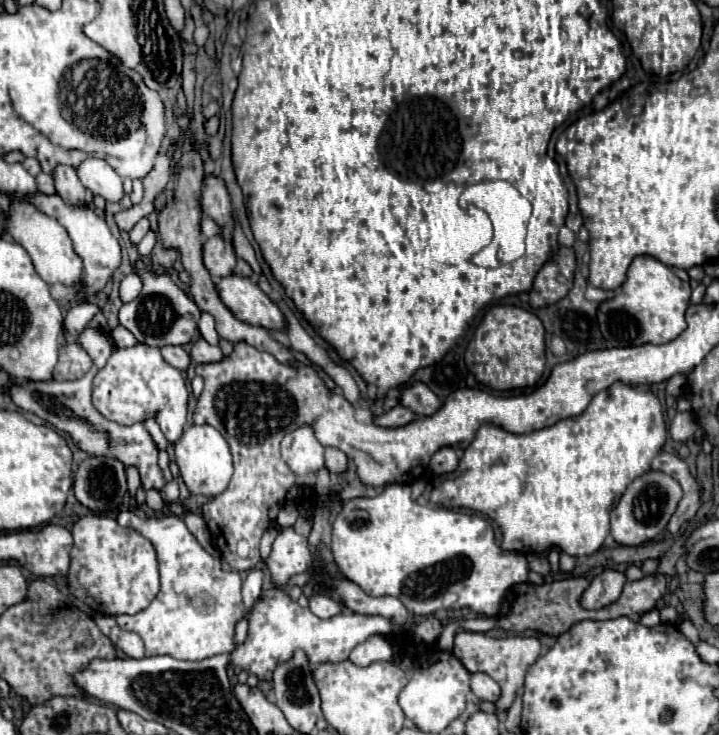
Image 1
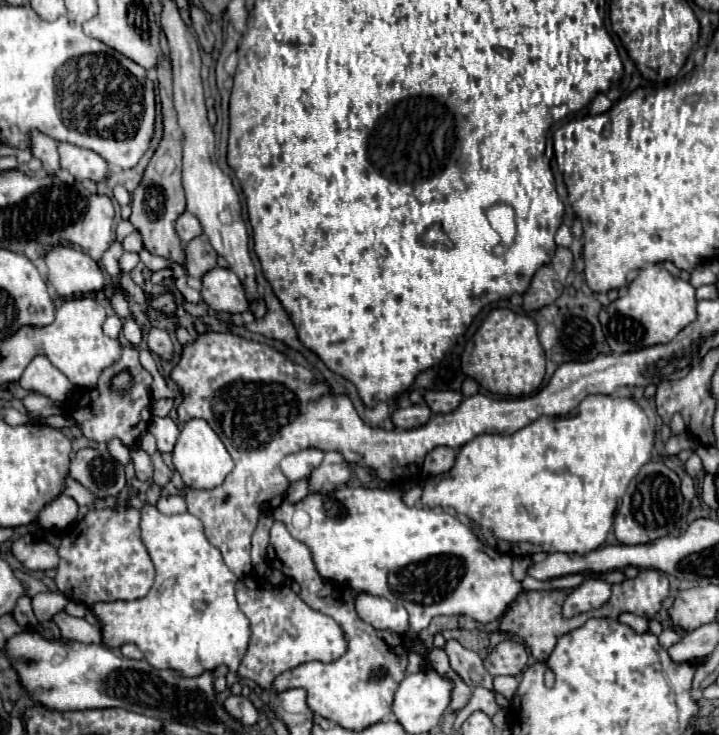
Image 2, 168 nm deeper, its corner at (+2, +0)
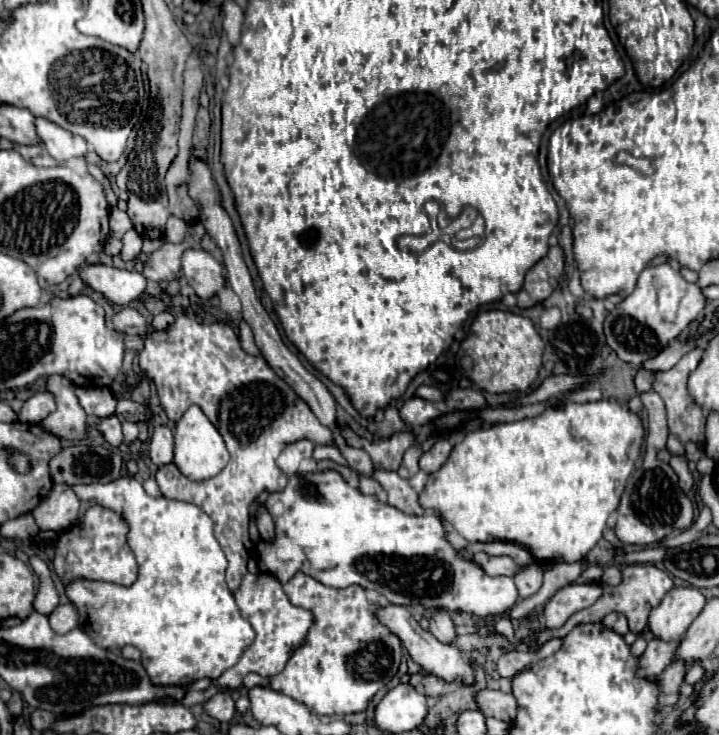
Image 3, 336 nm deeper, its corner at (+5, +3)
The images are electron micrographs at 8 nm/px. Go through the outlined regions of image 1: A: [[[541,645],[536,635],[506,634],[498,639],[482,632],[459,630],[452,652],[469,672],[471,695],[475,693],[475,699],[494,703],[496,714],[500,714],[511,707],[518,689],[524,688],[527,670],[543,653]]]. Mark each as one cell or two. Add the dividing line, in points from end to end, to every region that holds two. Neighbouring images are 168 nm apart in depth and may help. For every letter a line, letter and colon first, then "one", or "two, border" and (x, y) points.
A: two, border (469, 672), (485, 672), (498, 685), (500, 693), (494, 704)

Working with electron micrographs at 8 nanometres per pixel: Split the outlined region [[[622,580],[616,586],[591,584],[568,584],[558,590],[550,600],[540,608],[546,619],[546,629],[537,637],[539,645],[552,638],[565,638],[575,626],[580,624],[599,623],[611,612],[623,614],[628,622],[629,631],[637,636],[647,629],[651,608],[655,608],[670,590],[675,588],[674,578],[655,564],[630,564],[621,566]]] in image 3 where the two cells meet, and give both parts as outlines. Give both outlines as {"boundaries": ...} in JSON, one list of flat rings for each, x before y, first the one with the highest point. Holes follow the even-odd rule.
{"boundaries":[[[654,563,623,565,621,566,621,575,622,580,618,585,605,585,603,587,603,594,598,598,596,603,581,612,574,613,560,628,542,630,537,637,539,645,543,645,552,638,565,638,575,626,580,624,599,623,604,616,611,614,611,612,623,614,628,622,629,631,639,636,641,632,647,629,647,621,651,608,658,606,667,592,675,588,674,578,665,569,658,568]],[[601,583,568,584,558,590,550,600,540,608,546,619,546,629,555,630,564,625,576,612,581,612,596,603,603,594]]]}

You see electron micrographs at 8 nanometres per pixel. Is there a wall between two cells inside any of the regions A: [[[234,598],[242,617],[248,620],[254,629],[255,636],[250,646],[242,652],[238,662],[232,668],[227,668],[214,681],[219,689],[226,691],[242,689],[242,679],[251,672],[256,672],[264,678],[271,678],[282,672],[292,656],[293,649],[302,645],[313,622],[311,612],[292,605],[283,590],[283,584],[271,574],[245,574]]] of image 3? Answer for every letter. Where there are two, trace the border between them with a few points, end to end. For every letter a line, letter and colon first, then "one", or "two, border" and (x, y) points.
A: one

